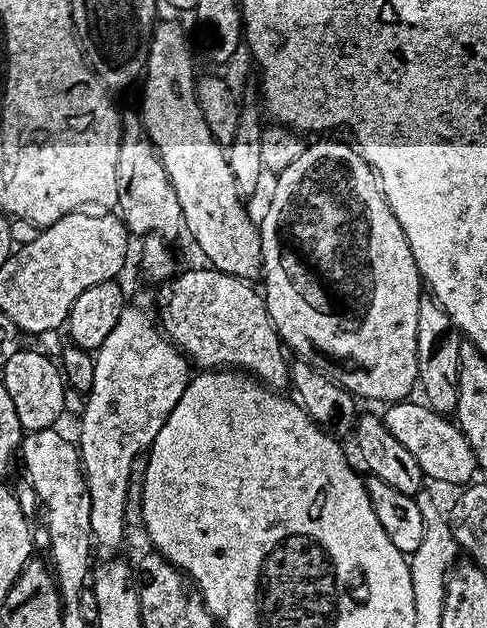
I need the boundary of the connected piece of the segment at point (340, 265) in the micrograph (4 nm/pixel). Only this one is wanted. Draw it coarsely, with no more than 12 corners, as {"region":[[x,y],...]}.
{"region":[[325,136],[259,218],[282,343],[358,399],[418,385],[411,244]]}

